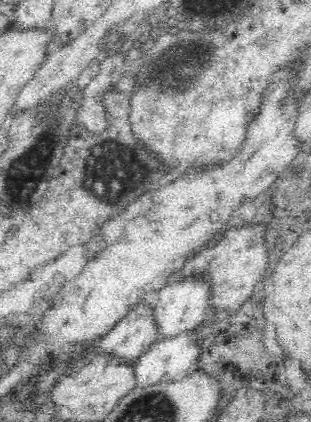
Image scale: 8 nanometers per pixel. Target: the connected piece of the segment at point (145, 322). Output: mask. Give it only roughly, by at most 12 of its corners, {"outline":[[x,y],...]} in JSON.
{"outline":[[139,302],[66,362],[71,372],[97,355],[133,361],[157,340],[153,310]]}

